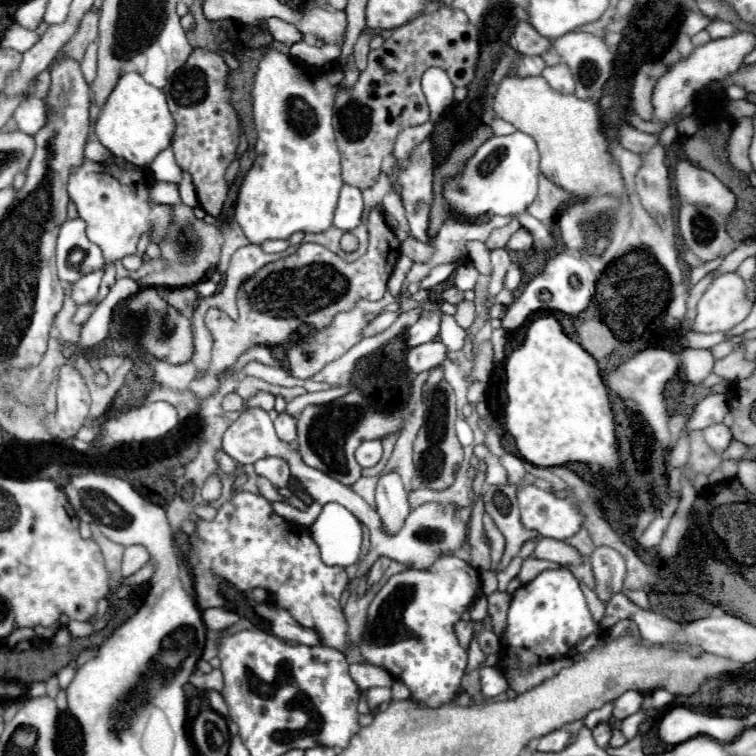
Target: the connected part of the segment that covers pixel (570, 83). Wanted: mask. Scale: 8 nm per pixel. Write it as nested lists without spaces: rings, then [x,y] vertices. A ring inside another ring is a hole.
[[[556,64],[556,66],[546,66],[542,70],[542,76],[548,80],[548,84],[562,92],[562,94],[574,94],[574,80],[570,74],[570,68],[566,64]]]

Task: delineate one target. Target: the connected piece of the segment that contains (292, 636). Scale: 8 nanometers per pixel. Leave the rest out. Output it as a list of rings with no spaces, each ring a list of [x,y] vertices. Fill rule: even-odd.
[[[252,604],[254,610],[266,618],[272,624],[272,632],[282,638],[282,640],[292,640],[304,646],[318,646],[320,638],[316,632],[312,632],[310,628],[300,626],[286,610],[280,610],[276,606],[268,606],[268,604]]]

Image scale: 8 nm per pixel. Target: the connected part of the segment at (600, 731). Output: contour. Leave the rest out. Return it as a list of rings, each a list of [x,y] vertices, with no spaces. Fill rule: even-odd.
[[[598,724],[592,732],[594,732],[594,740],[598,740],[598,744],[602,748],[606,748],[608,746],[608,740],[610,740],[610,734],[612,734],[610,726],[608,724]]]

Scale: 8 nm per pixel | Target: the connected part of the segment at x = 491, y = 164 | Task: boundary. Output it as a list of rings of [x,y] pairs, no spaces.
[[[514,132],[508,136],[490,136],[464,164],[460,174],[442,182],[442,198],[452,214],[464,218],[478,218],[482,214],[516,216],[536,198],[538,176],[538,150],[528,134]]]

